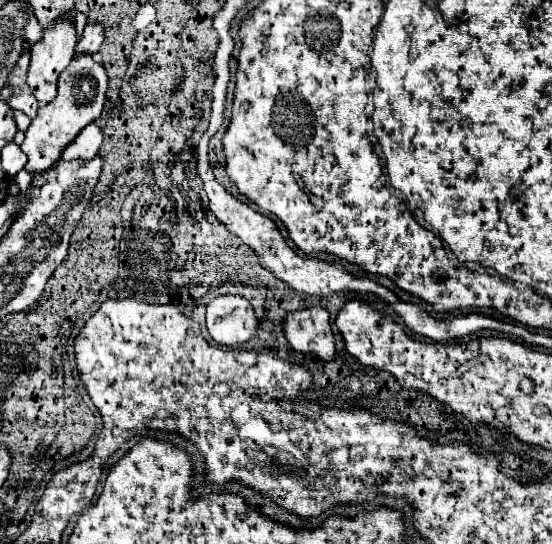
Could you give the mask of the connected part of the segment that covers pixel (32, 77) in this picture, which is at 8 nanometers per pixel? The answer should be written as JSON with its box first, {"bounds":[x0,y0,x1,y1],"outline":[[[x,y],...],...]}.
{"bounds":[27,16,77,104],"outline":[[[59,16],[51,26],[43,28],[41,40],[31,44],[31,50],[29,50],[31,66],[29,66],[29,72],[27,72],[27,84],[33,92],[33,96],[39,100],[39,104],[47,104],[55,98],[55,94],[57,94],[57,76],[73,60],[75,42],[77,42],[77,32],[75,32],[73,16]]]}

